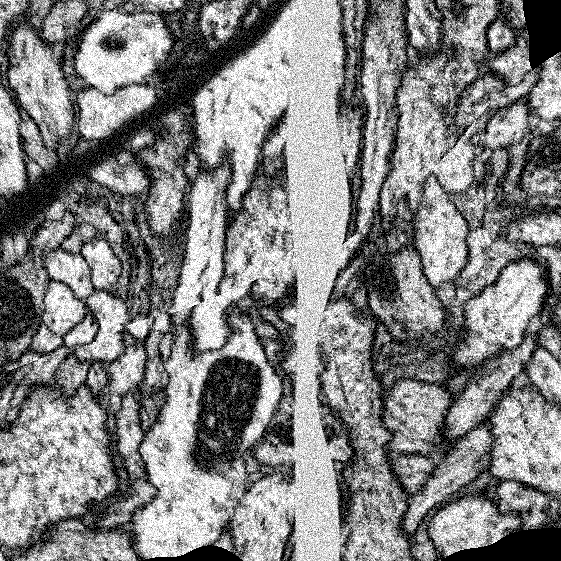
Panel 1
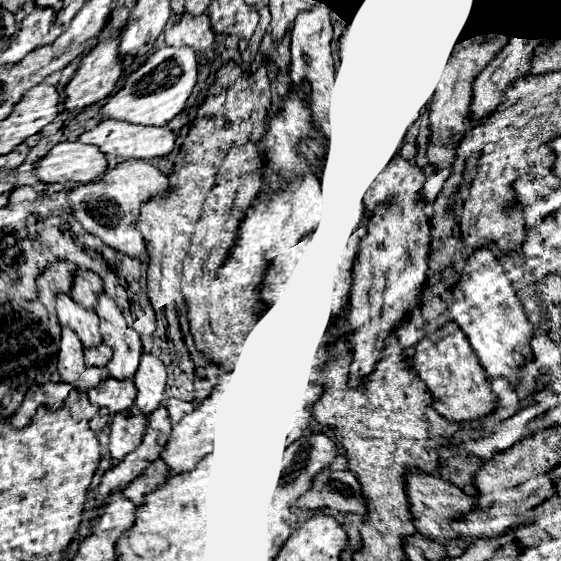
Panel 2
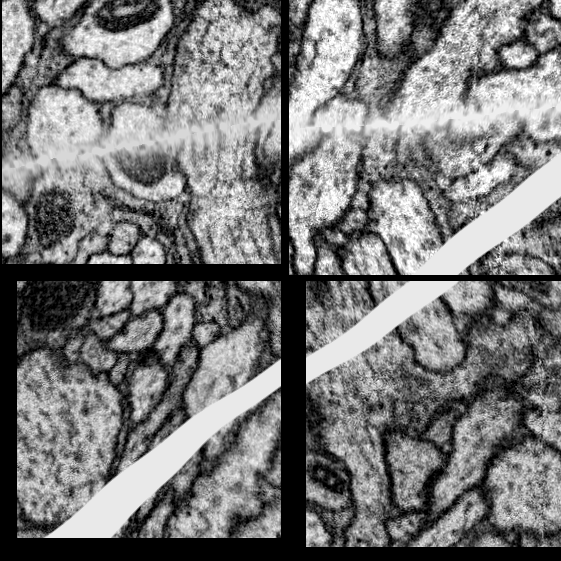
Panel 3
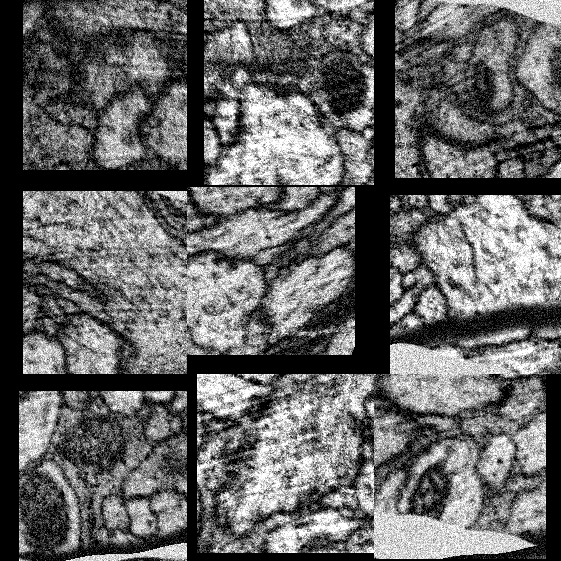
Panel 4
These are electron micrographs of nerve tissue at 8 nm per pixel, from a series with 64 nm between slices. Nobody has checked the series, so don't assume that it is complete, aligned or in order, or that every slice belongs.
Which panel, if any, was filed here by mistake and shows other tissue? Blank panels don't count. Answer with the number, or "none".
none

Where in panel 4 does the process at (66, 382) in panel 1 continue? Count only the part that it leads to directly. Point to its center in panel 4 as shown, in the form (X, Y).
(432, 307)

